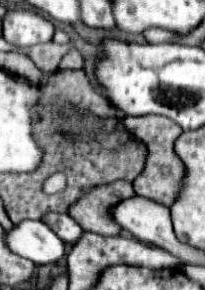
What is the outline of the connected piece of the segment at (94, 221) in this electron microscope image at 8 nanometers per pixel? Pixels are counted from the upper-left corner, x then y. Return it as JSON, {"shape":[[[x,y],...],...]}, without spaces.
{"shape":[[[116,181],[110,185],[102,185],[102,189],[92,189],[74,209],[70,209],[70,217],[80,223],[84,231],[100,233],[100,235],[120,235],[122,227],[114,221],[112,209],[124,201],[134,197],[132,183],[126,181]]]}

